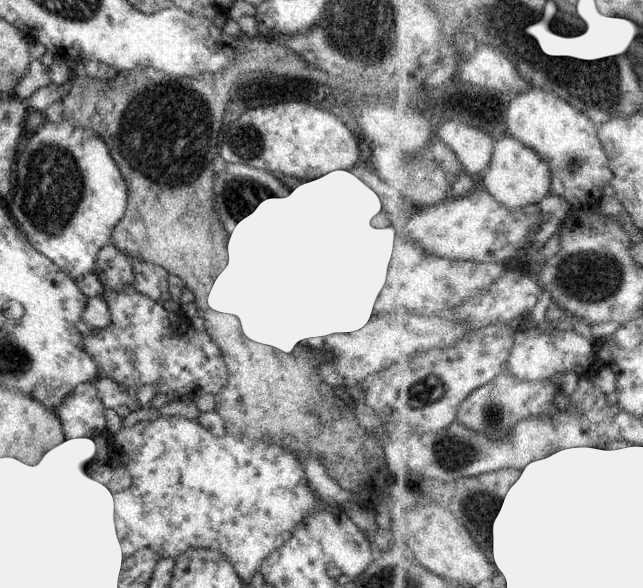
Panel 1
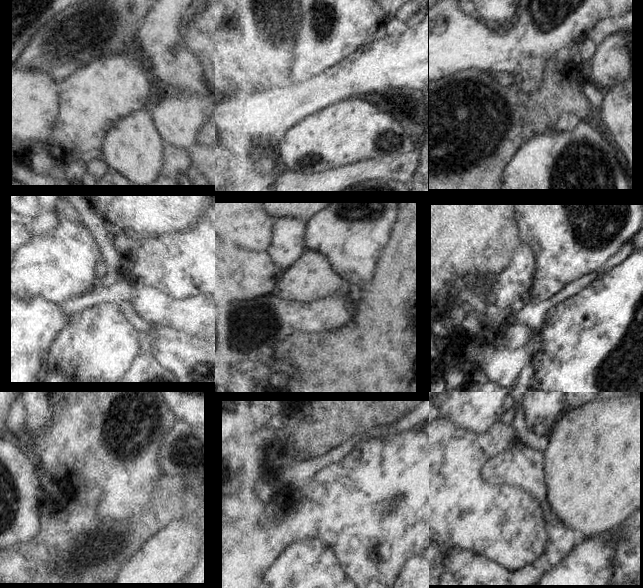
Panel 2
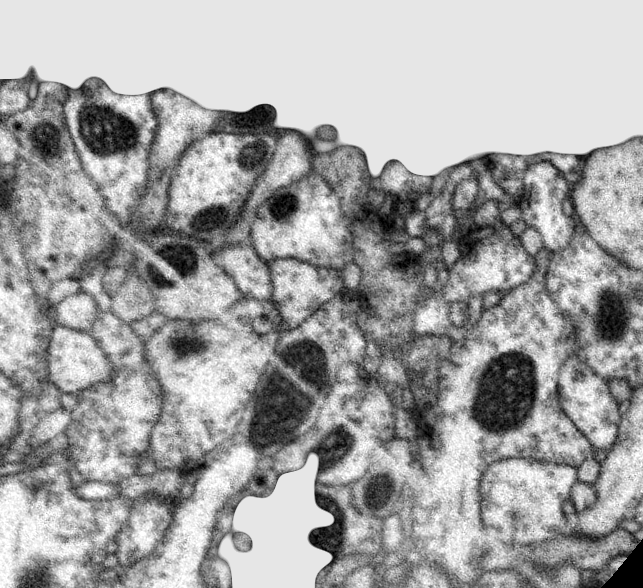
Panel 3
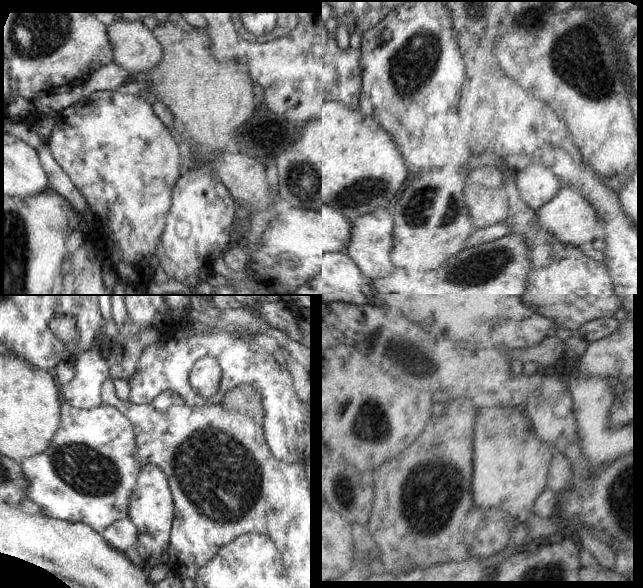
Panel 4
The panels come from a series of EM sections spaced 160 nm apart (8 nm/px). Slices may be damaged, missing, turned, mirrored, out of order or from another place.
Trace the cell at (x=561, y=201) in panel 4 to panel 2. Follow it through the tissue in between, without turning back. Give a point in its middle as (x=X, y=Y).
(x=133, y=150)

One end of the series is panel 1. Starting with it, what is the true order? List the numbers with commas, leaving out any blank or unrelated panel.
1, 2, 3, 4

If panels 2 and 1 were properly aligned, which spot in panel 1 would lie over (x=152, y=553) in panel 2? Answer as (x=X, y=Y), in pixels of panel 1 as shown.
(x=478, y=551)

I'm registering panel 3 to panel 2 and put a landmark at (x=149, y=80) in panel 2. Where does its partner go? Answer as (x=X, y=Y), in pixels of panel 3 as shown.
(x=45, y=306)

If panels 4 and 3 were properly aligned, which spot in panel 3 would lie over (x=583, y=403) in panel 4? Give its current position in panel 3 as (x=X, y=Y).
(x=160, y=549)

